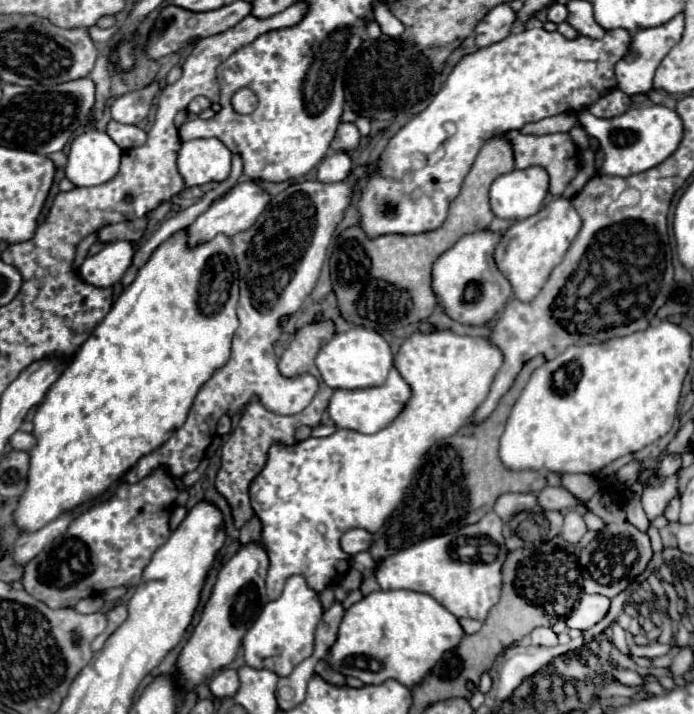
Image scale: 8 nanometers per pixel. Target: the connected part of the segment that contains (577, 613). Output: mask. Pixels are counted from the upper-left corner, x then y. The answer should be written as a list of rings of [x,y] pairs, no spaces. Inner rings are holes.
[[[583,595],[577,609],[567,617],[567,625],[585,631],[599,623],[609,611],[609,599],[605,595]]]

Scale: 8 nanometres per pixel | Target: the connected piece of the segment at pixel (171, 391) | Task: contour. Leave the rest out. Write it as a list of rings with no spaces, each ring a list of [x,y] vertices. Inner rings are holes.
[[[179,231],[179,233],[175,233],[171,239],[167,239],[165,243],[161,243],[155,249],[155,253],[147,261],[147,265],[139,269],[137,279],[113,303],[113,307],[107,313],[107,317],[97,325],[97,329],[93,329],[93,333],[87,337],[87,341],[75,353],[71,365],[51,385],[51,389],[47,391],[47,395],[43,397],[43,401],[37,405],[37,411],[35,411],[35,417],[33,417],[33,435],[37,439],[37,445],[29,451],[31,463],[29,463],[29,475],[27,475],[25,493],[19,497],[17,509],[13,511],[13,521],[17,521],[17,527],[21,531],[33,533],[33,531],[45,527],[47,523],[55,521],[59,515],[69,513],[75,507],[85,505],[85,503],[93,501],[97,495],[105,493],[143,455],[147,455],[153,449],[161,447],[185,423],[187,413],[189,413],[189,409],[193,405],[193,399],[195,399],[199,387],[215,373],[215,369],[219,369],[221,365],[227,363],[227,359],[231,355],[231,339],[233,339],[235,329],[239,327],[237,313],[235,313],[237,299],[239,299],[239,279],[237,279],[237,261],[235,261],[233,251],[231,251],[231,239],[225,237],[225,235],[217,235],[217,239],[213,239],[209,243],[203,243],[203,245],[197,245],[195,249],[189,249],[185,245],[185,239],[187,239],[187,231]]]

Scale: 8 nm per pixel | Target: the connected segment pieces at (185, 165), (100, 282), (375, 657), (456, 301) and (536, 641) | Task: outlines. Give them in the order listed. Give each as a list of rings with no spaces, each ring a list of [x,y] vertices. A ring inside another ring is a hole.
[[[193,139],[181,145],[179,173],[189,187],[225,181],[231,173],[231,151],[217,139]]]
[[[129,241],[107,243],[99,253],[89,255],[83,261],[79,275],[95,287],[113,287],[129,269],[133,253],[135,249]]]
[[[409,589],[375,591],[345,611],[337,643],[327,661],[343,675],[379,685],[395,679],[407,687],[421,683],[441,655],[459,645],[465,635],[459,619],[427,593]]]
[[[475,231],[463,235],[449,251],[445,251],[433,265],[433,291],[439,297],[439,303],[445,307],[445,313],[467,325],[481,325],[489,321],[511,297],[511,283],[497,269],[493,261],[495,247],[501,241],[501,233],[493,231]]]
[[[539,627],[531,633],[531,643],[539,647],[555,647],[557,645],[557,635],[549,627]]]

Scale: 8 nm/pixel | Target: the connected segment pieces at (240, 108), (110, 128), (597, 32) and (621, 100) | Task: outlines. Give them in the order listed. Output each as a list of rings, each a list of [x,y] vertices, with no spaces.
[[[241,89],[239,93],[235,93],[233,97],[233,107],[237,113],[243,113],[243,115],[249,115],[253,113],[253,109],[257,107],[257,97],[253,91],[249,89]]]
[[[111,121],[107,125],[107,135],[123,149],[133,149],[133,147],[141,147],[147,139],[147,133],[137,127],[137,125],[123,125],[123,123],[117,123],[117,121]]]
[[[569,1],[567,9],[569,9],[567,23],[579,35],[587,35],[587,37],[593,37],[593,39],[605,35],[605,29],[601,25],[597,25],[597,21],[593,17],[593,5],[589,1]]]
[[[615,89],[615,91],[609,91],[605,97],[601,97],[601,101],[595,101],[593,105],[589,105],[587,111],[593,113],[595,117],[615,117],[619,113],[625,113],[629,105],[631,105],[629,95]]]

